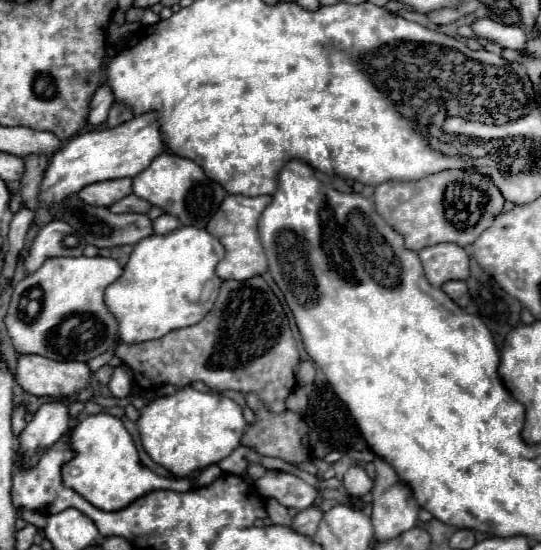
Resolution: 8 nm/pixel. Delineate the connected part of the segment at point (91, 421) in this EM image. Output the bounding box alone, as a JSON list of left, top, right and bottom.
[61,414,223,510]

